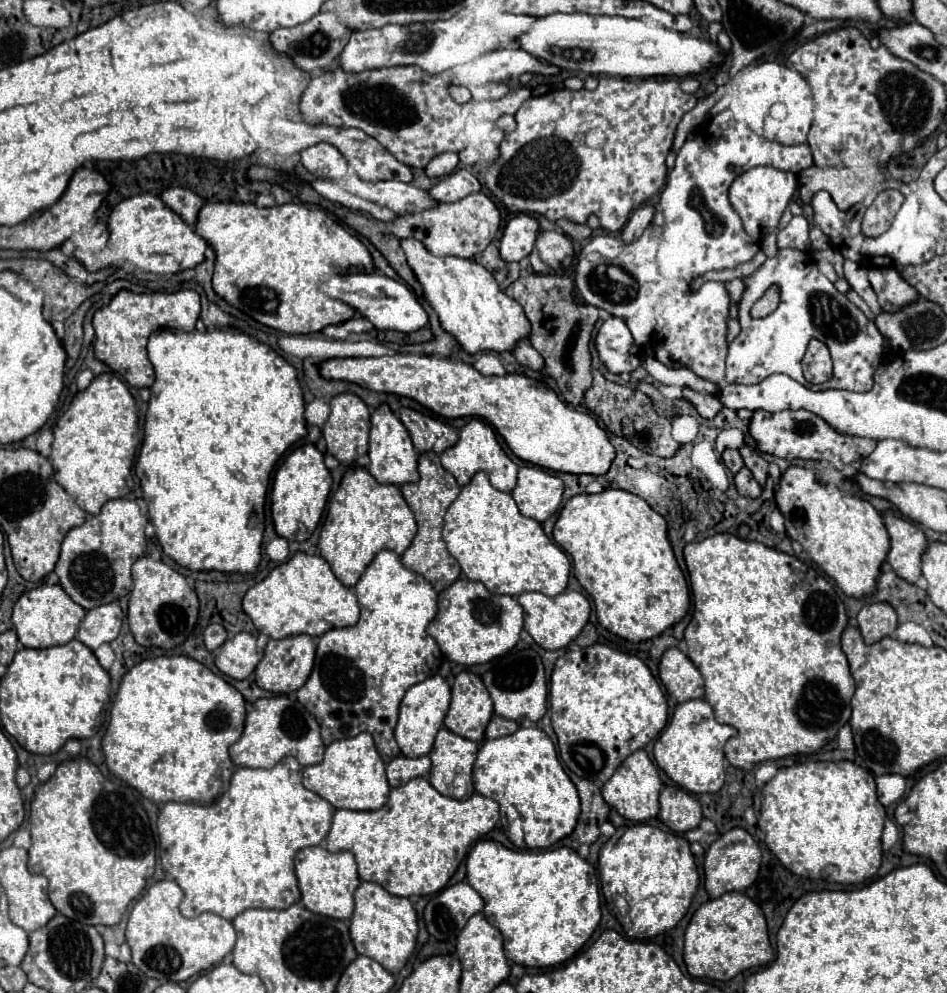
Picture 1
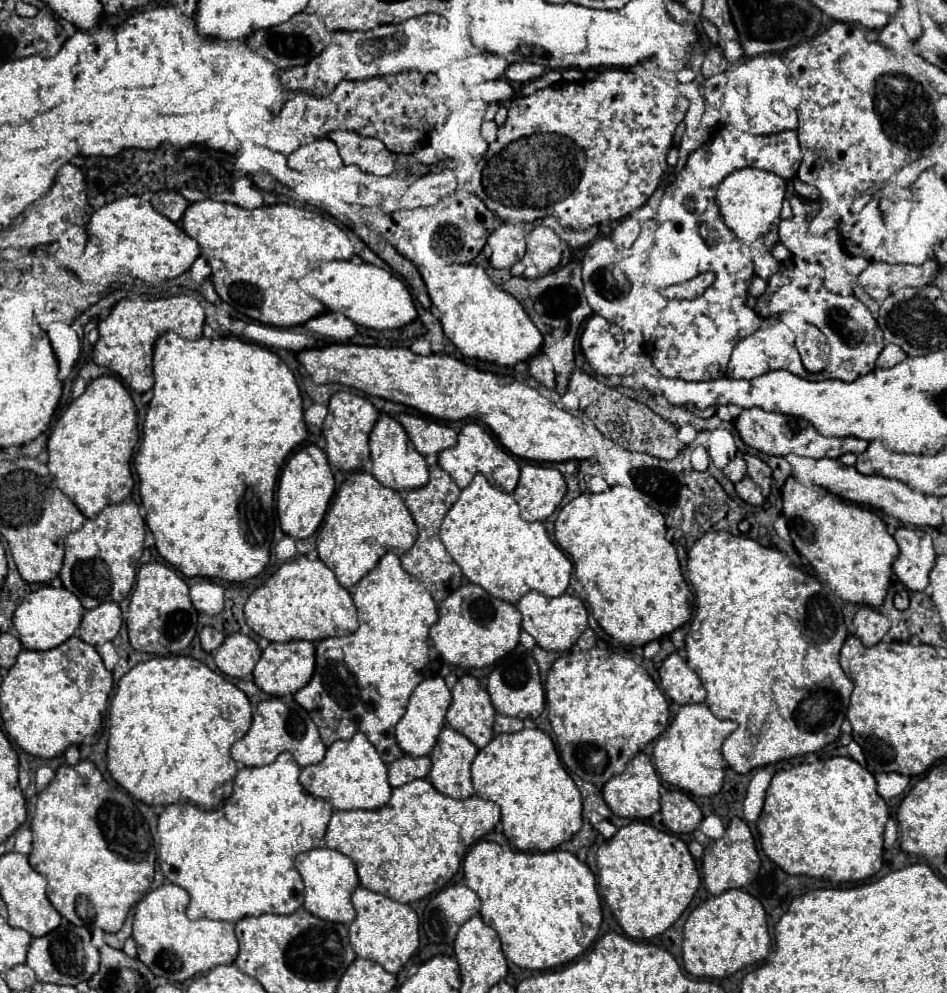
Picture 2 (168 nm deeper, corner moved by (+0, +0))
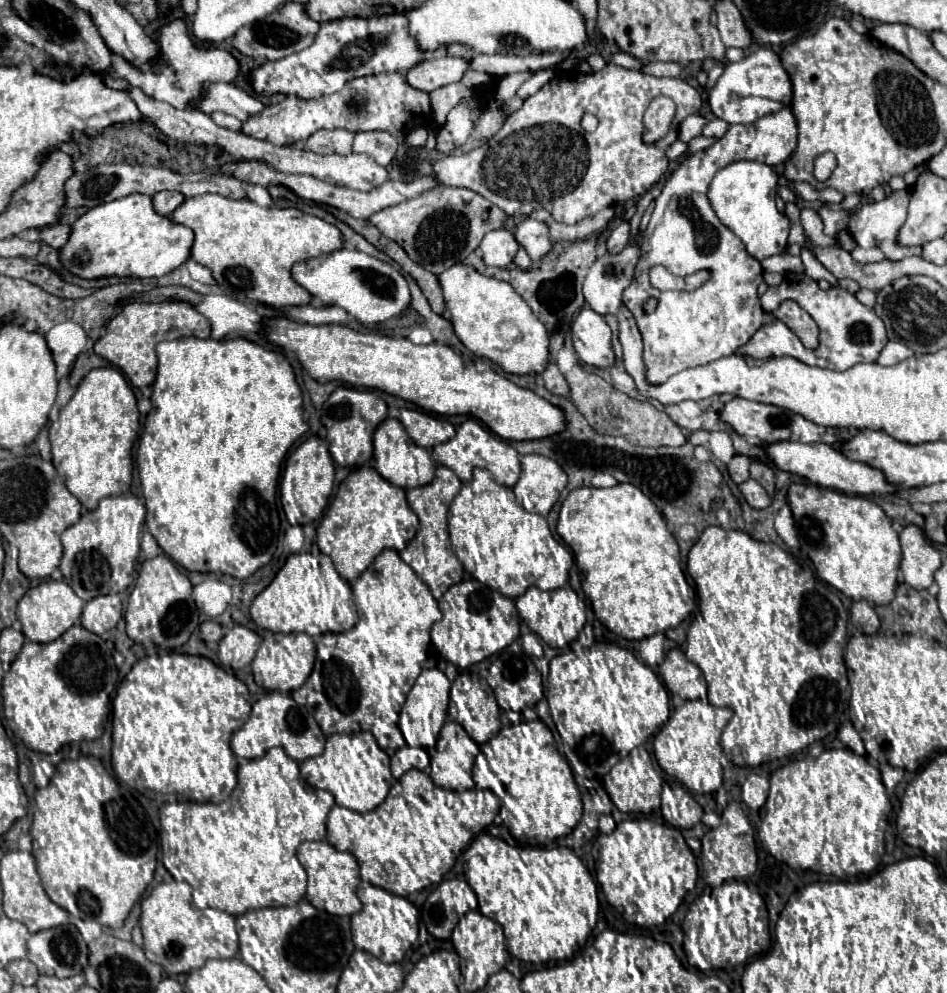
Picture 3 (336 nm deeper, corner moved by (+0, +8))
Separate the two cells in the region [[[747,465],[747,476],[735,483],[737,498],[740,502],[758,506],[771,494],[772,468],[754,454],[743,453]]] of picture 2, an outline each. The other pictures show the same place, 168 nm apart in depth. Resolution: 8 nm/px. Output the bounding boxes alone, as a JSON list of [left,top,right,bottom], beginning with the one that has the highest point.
[[743,453,773,498],[735,476,765,506]]

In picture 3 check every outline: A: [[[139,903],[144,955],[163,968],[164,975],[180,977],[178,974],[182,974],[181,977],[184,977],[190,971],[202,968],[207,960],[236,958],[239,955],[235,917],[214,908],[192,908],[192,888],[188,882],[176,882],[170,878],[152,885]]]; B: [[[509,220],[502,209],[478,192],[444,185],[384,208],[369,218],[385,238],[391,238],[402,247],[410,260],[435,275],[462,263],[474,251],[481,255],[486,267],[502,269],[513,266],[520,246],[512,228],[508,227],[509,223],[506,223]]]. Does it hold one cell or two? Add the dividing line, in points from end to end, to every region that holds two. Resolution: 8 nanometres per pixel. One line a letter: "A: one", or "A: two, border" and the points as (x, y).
A: one
B: two, border (507, 226), (488, 231), (481, 238), (478, 244), (478, 251)

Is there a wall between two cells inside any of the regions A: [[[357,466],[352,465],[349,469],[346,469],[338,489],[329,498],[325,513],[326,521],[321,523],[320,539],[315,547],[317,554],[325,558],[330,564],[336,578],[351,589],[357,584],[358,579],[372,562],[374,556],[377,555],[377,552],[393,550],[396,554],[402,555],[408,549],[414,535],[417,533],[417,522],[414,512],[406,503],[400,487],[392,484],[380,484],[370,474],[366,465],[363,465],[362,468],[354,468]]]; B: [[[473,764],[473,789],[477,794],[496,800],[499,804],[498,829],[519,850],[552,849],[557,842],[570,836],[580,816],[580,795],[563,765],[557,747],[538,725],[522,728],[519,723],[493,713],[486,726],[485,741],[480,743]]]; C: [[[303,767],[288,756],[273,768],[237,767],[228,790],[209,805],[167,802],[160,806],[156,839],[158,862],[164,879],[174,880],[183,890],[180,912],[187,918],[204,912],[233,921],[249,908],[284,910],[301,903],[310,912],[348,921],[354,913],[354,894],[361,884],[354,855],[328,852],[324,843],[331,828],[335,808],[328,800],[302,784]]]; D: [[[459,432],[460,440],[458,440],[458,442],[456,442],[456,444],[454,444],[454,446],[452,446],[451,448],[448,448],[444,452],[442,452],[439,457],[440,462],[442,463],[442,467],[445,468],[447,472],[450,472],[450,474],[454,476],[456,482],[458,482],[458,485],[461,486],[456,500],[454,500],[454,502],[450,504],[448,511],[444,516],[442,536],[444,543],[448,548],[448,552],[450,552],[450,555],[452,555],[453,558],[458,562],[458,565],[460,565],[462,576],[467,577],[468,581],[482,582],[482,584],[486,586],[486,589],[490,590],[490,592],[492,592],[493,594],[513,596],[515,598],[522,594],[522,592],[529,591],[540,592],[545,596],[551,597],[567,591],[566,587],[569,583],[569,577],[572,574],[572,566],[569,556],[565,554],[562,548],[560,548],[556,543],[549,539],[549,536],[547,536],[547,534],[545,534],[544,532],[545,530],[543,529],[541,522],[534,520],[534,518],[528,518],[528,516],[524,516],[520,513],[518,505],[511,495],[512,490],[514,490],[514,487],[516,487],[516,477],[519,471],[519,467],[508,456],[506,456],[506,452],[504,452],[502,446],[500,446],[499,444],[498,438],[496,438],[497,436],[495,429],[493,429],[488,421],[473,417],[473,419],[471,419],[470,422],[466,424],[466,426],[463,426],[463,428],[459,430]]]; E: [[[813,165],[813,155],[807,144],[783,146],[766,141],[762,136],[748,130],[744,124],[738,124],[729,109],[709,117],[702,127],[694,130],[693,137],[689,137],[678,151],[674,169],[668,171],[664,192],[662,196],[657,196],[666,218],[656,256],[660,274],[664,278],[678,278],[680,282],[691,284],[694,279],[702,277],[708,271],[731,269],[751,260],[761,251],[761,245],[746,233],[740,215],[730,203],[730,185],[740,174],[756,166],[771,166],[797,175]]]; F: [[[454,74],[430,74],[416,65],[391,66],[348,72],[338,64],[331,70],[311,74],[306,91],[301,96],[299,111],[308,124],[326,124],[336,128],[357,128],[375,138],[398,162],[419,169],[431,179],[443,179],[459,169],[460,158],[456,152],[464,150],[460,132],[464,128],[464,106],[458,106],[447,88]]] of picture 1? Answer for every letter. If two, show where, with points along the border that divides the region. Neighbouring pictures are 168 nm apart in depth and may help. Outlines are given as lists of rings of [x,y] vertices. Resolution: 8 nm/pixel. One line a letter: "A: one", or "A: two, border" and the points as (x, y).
A: one
B: two, border (519, 725), (507, 735), (485, 739)
C: two, border (323, 845), (303, 847), (294, 856), (294, 873), (300, 892), (300, 901)
D: two, border (461, 487), (468, 483), (480, 470), (488, 476), (489, 481), (496, 488), (510, 493)
E: one
F: two, border (455, 152), (444, 151), (439, 153), (422, 171)

